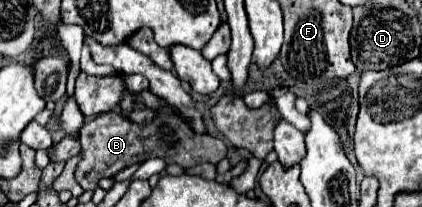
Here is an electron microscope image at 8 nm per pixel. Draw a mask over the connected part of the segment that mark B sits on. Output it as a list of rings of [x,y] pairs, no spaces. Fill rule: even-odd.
[[[116,111],[100,113],[80,129],[80,143],[84,157],[76,169],[76,181],[82,185],[82,189],[96,189],[100,179],[114,177],[120,169],[150,157],[162,157],[166,163],[178,163],[184,169],[200,163],[216,165],[226,157],[226,145],[222,139],[208,133],[196,133],[180,117],[170,113],[156,115],[150,125],[136,125]]]

